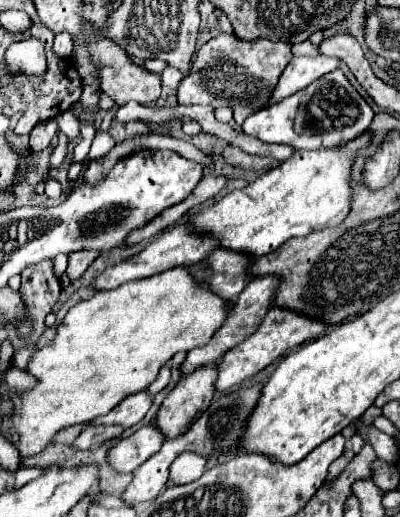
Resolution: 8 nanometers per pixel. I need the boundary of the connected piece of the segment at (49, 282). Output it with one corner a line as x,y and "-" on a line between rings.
52,261
38,263
38,265
26,267
26,271
22,271
20,295
26,301
28,311
32,313
32,319
34,319
32,339
36,339
38,335
42,335
48,329
44,323
44,317
56,305
60,291
62,291
62,287
58,285
58,279
54,275

